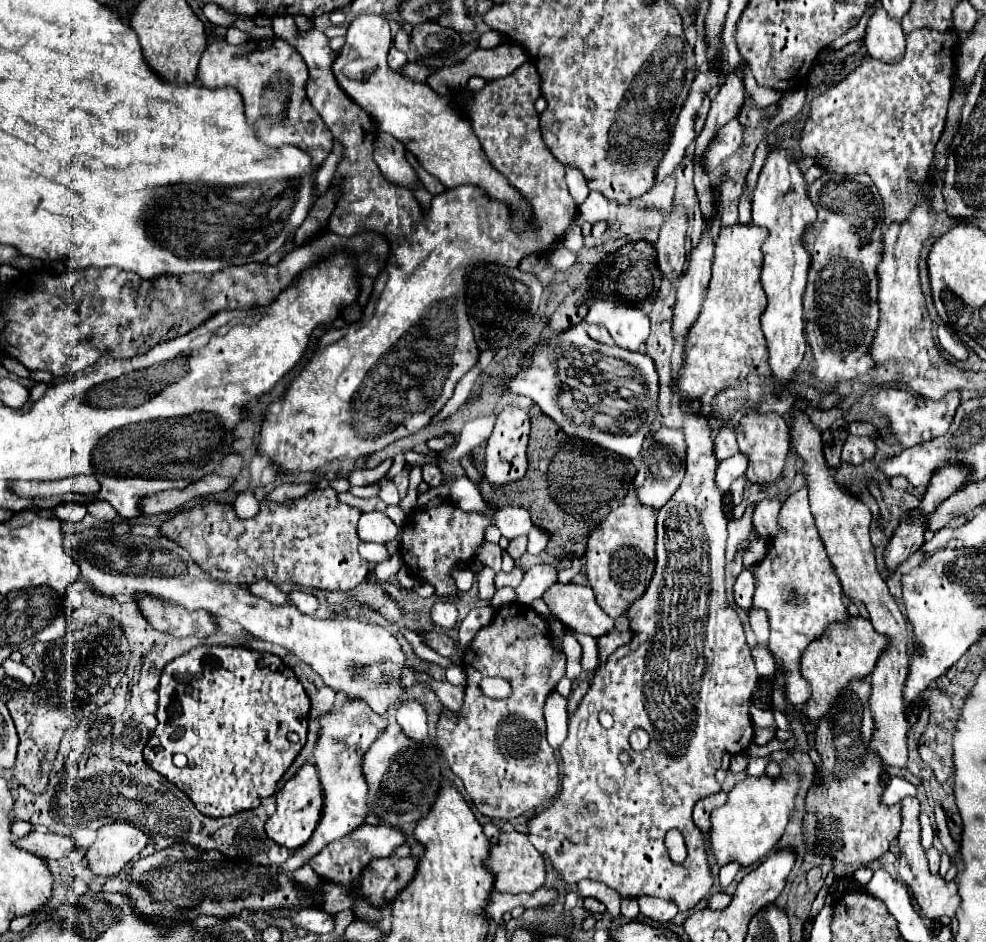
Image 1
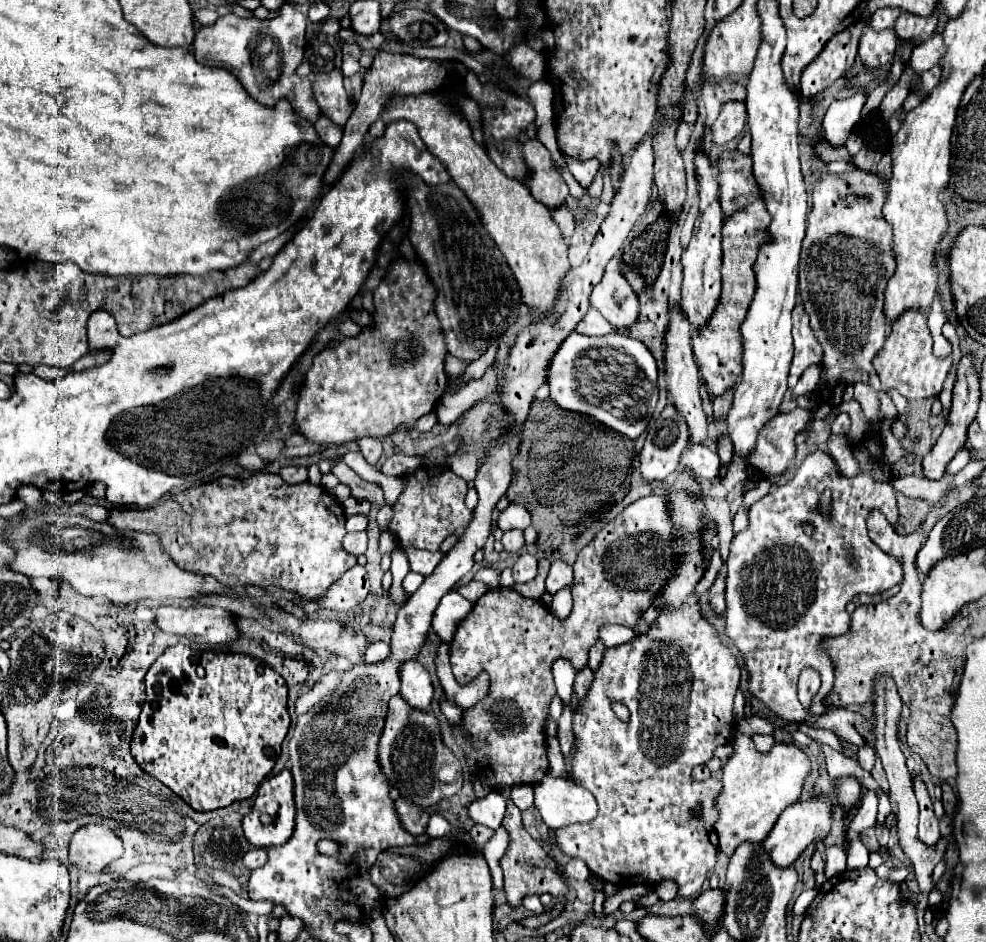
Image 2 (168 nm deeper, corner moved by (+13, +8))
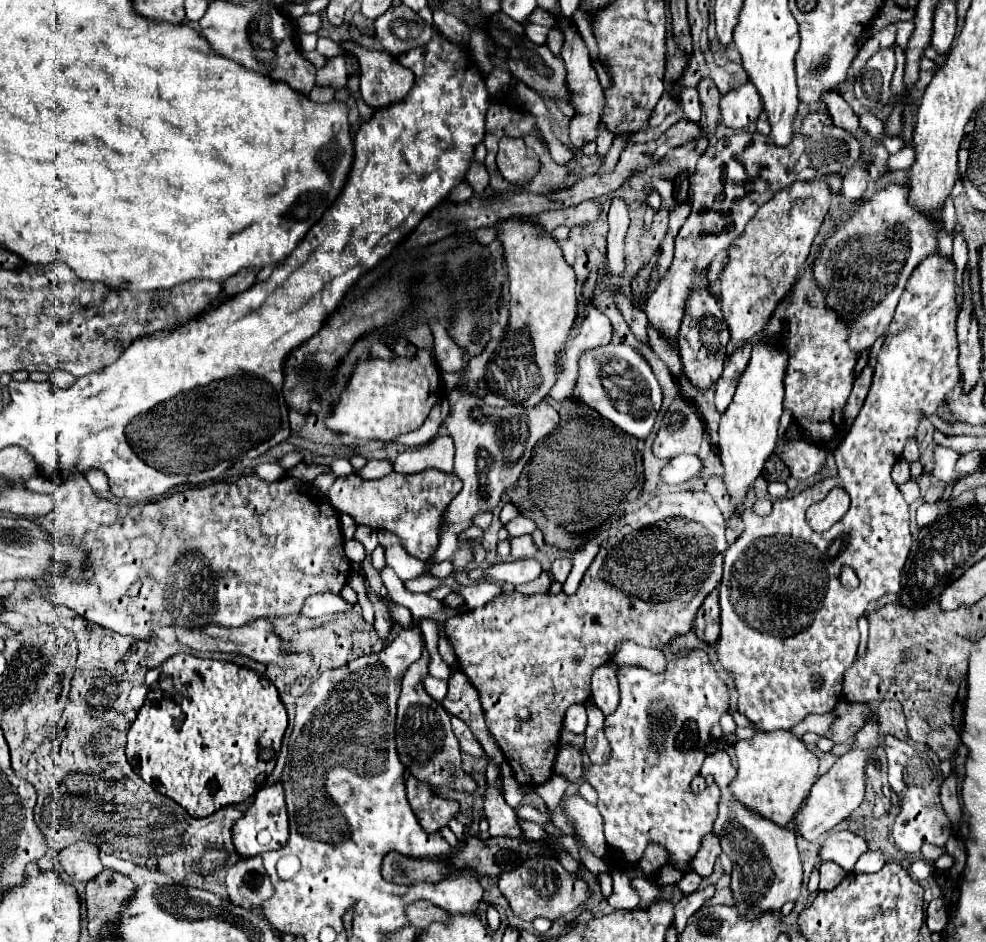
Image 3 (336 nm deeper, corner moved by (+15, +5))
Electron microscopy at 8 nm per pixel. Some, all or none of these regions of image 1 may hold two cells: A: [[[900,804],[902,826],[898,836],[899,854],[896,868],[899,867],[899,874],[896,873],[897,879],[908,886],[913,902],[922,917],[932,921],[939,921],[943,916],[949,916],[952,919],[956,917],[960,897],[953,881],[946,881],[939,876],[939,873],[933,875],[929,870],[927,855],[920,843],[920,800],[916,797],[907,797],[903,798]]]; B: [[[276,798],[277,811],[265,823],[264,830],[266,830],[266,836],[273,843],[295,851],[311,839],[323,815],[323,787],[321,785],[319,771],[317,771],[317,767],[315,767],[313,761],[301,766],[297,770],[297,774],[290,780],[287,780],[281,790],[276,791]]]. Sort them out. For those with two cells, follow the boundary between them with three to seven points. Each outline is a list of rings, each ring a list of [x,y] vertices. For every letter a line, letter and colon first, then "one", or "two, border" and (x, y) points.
A: one
B: one

